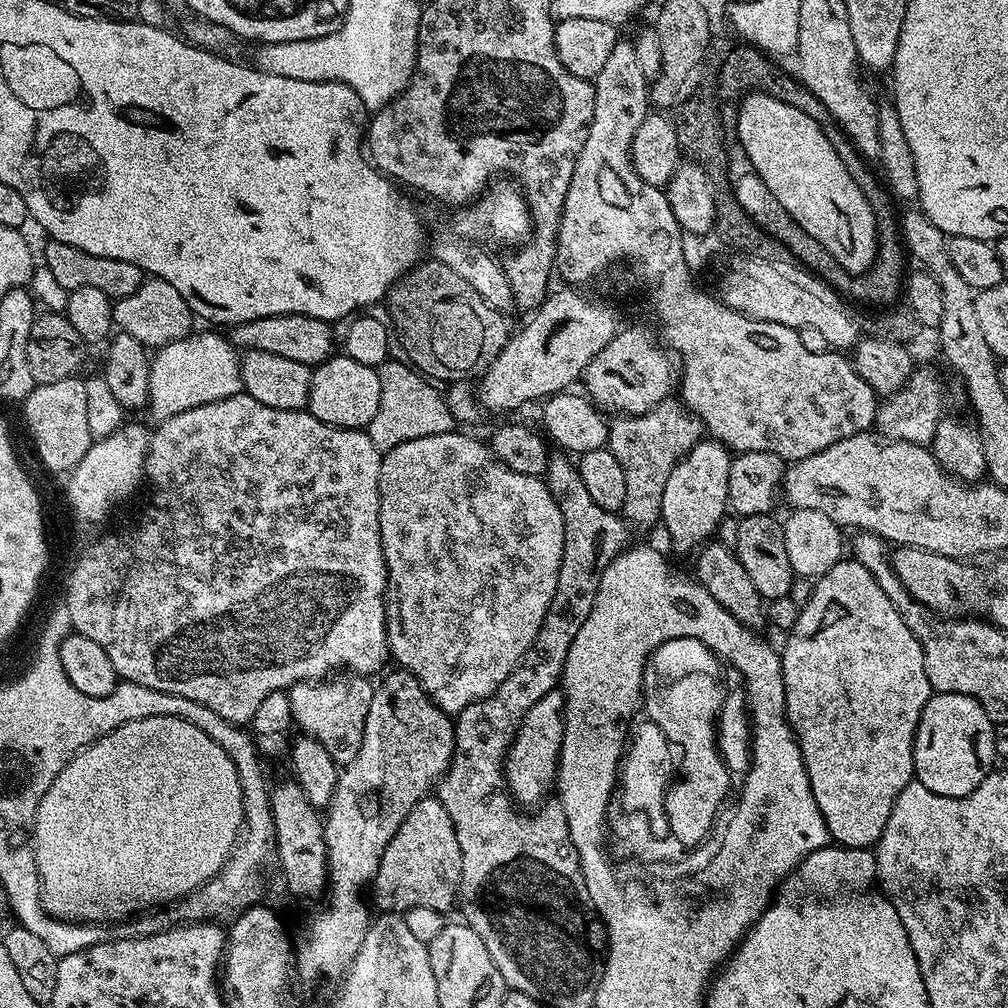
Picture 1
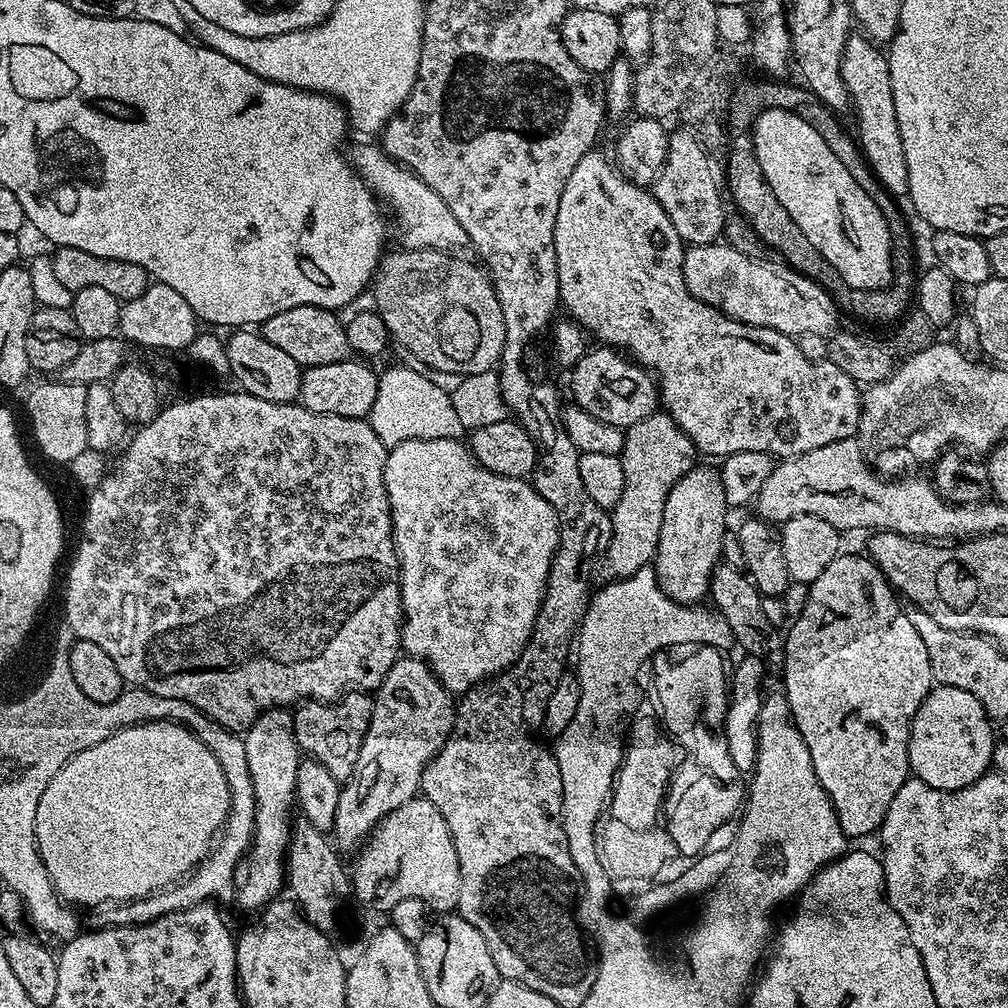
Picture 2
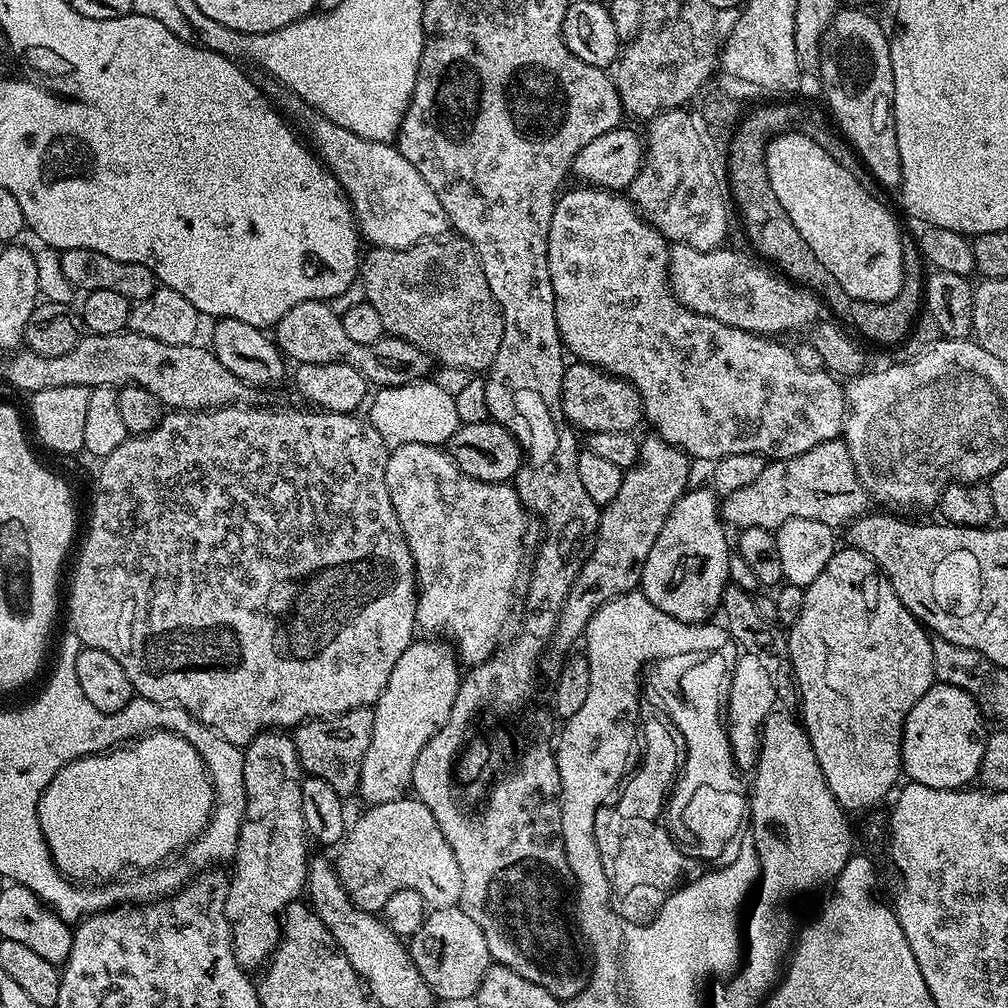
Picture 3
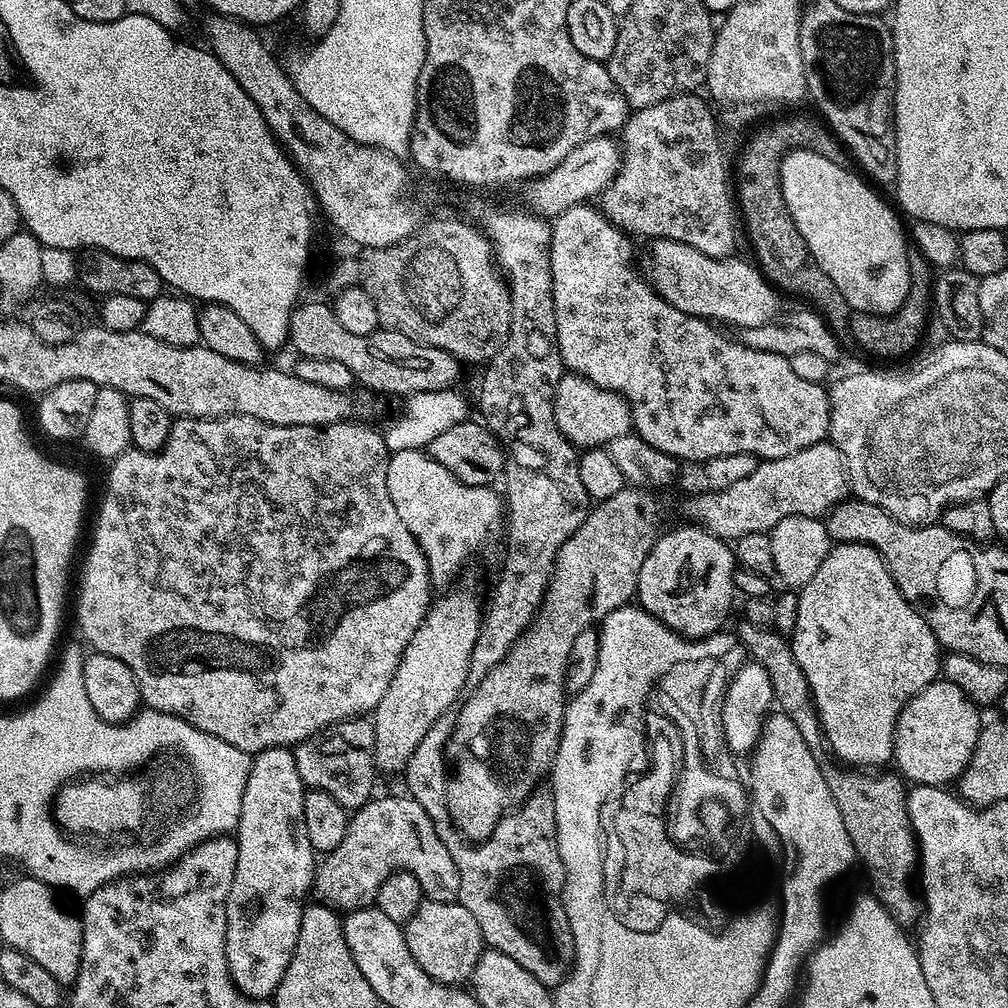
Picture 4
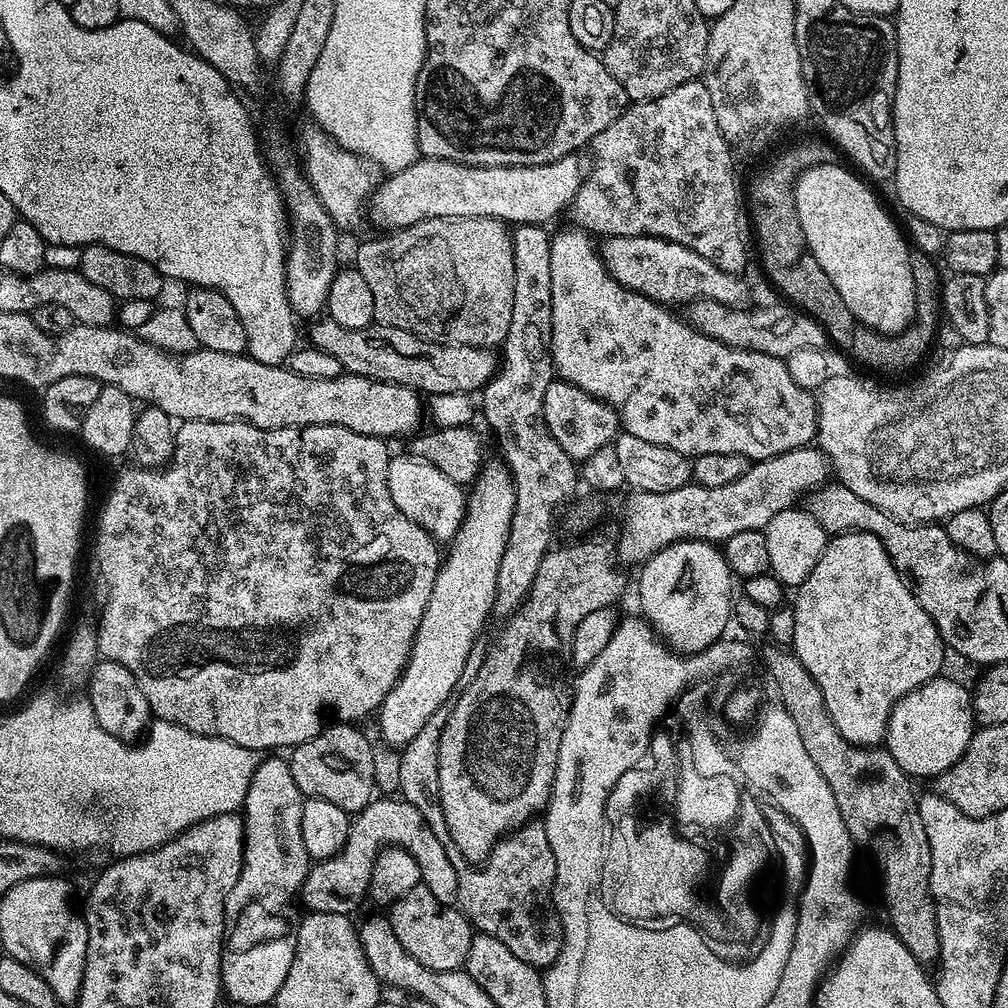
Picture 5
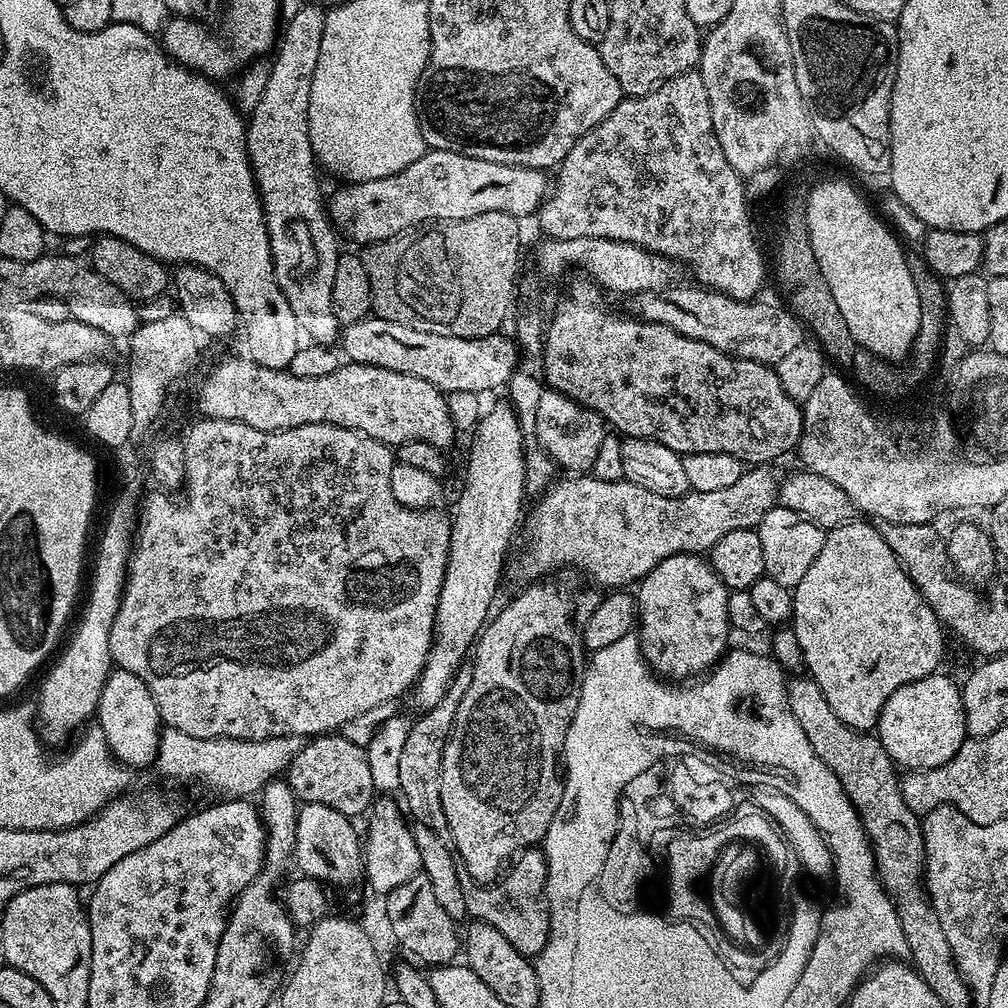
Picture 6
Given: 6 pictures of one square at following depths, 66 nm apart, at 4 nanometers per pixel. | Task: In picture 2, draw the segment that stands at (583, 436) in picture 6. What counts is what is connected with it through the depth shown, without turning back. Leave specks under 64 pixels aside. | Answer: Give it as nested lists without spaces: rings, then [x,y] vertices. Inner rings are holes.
[[[596,346],[593,352],[592,349],[585,351],[584,356],[571,365],[570,372],[575,407],[586,410],[586,414],[602,422],[610,422],[610,426],[626,430],[657,411],[658,389],[653,373],[617,349]]]

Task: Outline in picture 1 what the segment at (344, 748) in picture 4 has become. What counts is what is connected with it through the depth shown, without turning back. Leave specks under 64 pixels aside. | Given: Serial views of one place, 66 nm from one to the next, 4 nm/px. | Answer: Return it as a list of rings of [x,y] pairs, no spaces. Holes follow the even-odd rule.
[[[347,670],[319,680],[298,682],[293,688],[287,689],[293,725],[300,728],[301,733],[320,742],[337,766],[347,766],[358,758],[373,691],[374,684],[369,677]]]

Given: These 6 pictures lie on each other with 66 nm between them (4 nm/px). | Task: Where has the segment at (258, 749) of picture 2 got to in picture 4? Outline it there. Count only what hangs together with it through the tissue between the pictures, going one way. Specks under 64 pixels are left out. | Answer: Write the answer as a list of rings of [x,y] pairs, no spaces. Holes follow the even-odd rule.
[[[291,747],[267,748],[261,752],[256,752],[251,757],[251,768],[246,781],[245,794],[242,797],[241,814],[238,818],[234,831],[234,839],[238,846],[238,866],[234,866],[234,882],[230,882],[230,894],[226,898],[226,962],[232,975],[232,981],[236,987],[246,996],[251,996],[254,1000],[267,1000],[275,993],[276,987],[282,982],[286,970],[290,966],[290,958],[296,949],[298,934],[300,933],[300,915],[304,913],[305,905],[300,904],[300,899],[304,895],[311,893],[316,879],[316,866],[318,863],[318,853],[312,847],[310,834],[306,834],[306,814],[304,813],[304,793],[306,789],[302,778],[298,774],[296,765],[296,753]]]

